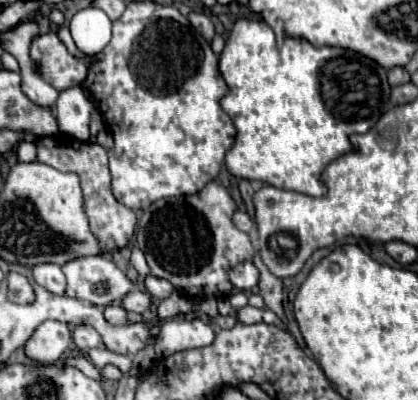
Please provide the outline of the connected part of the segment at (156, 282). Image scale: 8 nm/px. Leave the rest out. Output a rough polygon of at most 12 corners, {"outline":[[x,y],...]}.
{"outline":[[149,276],[144,281],[155,299],[169,297],[175,288],[167,280]]}

